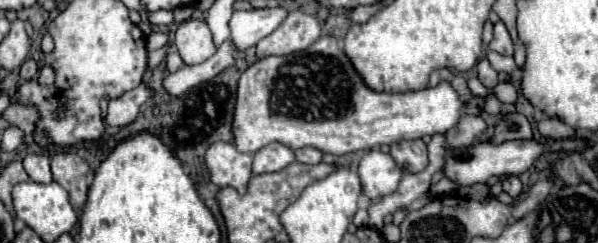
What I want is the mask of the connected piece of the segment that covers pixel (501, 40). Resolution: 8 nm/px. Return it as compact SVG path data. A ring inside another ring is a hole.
M498 21L494 25L494 39L492 43L488 45L492 51L496 53L502 53L502 55L514 55L514 43L510 39L510 33L506 29L506 25L502 21Z

